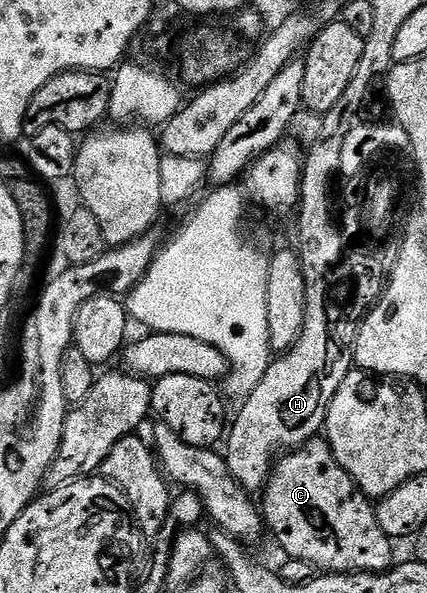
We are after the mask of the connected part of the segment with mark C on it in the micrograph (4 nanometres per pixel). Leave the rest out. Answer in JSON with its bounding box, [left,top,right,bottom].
[261,439,393,573]

